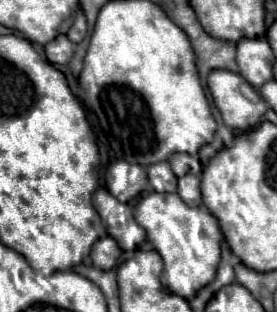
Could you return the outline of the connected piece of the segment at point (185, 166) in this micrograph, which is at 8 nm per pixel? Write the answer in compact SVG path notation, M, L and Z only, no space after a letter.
M175 154L175 158L169 158L169 164L171 164L171 168L173 168L173 172L177 176L177 188L179 188L179 178L183 178L185 174L199 176L200 180L202 168L198 156Z

